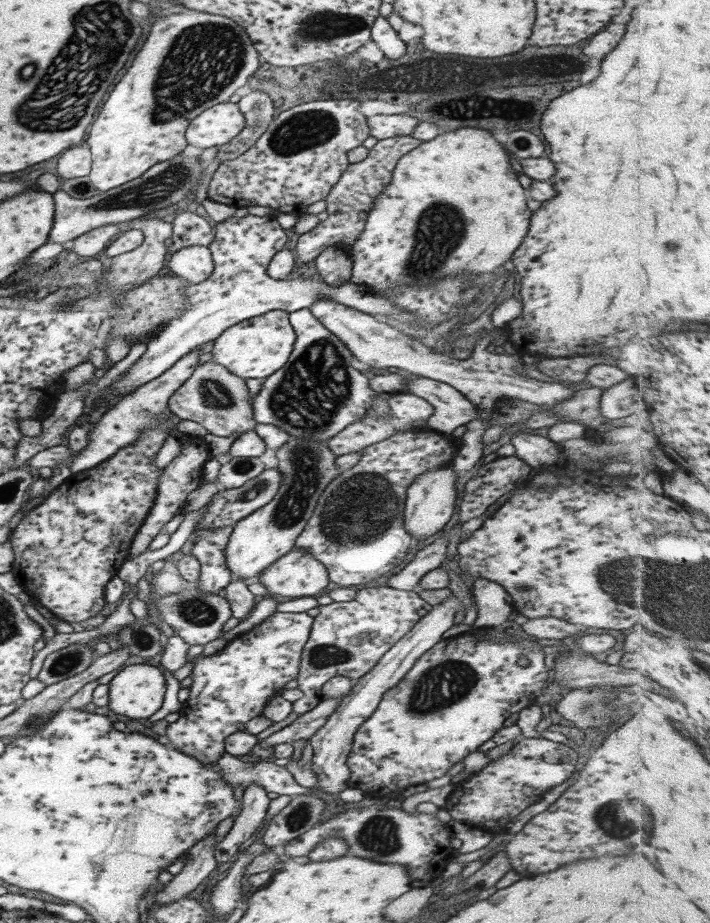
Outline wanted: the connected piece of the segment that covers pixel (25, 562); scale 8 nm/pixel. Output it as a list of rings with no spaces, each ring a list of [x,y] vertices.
[[[167,418],[150,429],[142,430],[128,445],[115,451],[107,460],[82,473],[72,473],[54,487],[45,500],[26,512],[10,530],[8,543],[13,551],[11,572],[18,578],[22,590],[47,608],[52,615],[67,623],[94,617],[106,603],[104,588],[117,574],[121,563],[129,556],[133,535],[154,503],[156,486],[162,469],[151,463],[163,440],[175,430],[176,419]]]

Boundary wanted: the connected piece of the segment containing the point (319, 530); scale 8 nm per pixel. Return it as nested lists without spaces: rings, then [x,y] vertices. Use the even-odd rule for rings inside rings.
[[[425,428],[405,432],[395,431],[386,439],[362,448],[358,451],[359,460],[327,483],[303,530],[297,535],[293,549],[311,553],[312,558],[327,569],[328,580],[340,587],[367,584],[375,578],[389,574],[398,564],[404,562],[406,550],[413,543],[410,534],[403,528],[406,488],[416,476],[450,463],[460,443],[459,438],[453,438],[450,434],[440,435]]]

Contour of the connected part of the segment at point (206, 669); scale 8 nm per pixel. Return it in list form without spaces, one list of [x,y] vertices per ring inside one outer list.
[[[277,612],[267,616],[261,624],[240,634],[229,641],[225,647],[212,656],[197,656],[192,659],[193,668],[189,678],[192,682],[187,700],[180,702],[178,717],[169,722],[165,729],[165,736],[170,745],[177,752],[181,752],[207,766],[223,756],[224,738],[234,732],[245,731],[244,726],[249,719],[262,714],[265,703],[281,691],[283,686],[295,679],[299,670],[300,655],[310,632],[313,620],[305,612],[285,613]]]

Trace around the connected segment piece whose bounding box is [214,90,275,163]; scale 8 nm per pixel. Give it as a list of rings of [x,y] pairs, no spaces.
[[[260,90],[251,91],[241,97],[237,106],[244,116],[244,127],[233,140],[218,148],[214,158],[219,160],[219,163],[233,160],[247,151],[261,137],[261,133],[274,117],[272,100],[267,93]]]

